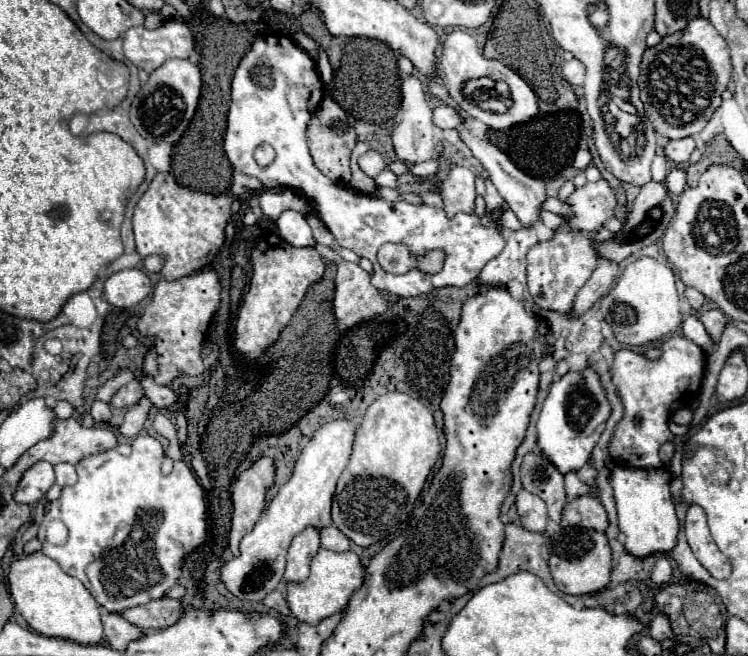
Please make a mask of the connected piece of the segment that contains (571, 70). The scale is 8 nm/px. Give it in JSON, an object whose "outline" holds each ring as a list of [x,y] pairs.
{"outline":[[[570,59],[570,61],[566,61],[564,65],[562,65],[562,75],[564,75],[564,79],[570,83],[570,85],[574,85],[574,87],[580,87],[580,85],[584,85],[584,65],[578,61],[578,59]]]}

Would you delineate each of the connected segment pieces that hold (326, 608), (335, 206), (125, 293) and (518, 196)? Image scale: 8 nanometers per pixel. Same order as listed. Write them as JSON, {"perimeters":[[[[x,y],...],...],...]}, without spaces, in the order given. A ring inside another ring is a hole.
{"perimeters":[[[[322,547],[312,559],[312,569],[308,579],[302,583],[290,583],[286,587],[286,599],[292,615],[298,621],[308,625],[318,625],[322,619],[344,611],[352,593],[362,585],[362,581],[364,581],[364,567],[356,553],[352,551],[334,553]]],[[[288,35],[258,37],[250,51],[240,59],[232,79],[232,99],[224,137],[224,151],[230,163],[242,173],[258,177],[268,189],[300,189],[308,201],[318,203],[318,215],[336,241],[374,263],[372,285],[380,291],[390,291],[398,297],[414,297],[428,293],[430,289],[448,285],[464,287],[474,281],[482,267],[504,249],[502,233],[494,225],[482,225],[480,217],[474,213],[456,213],[454,217],[448,217],[444,209],[410,205],[406,201],[388,203],[378,197],[352,193],[350,187],[328,179],[316,169],[306,145],[306,125],[320,101],[322,81],[316,73],[314,59]],[[260,143],[270,143],[276,151],[276,157],[268,167],[260,167],[254,161],[254,149]],[[388,241],[408,245],[414,255],[424,255],[426,251],[440,247],[446,251],[444,269],[436,275],[426,275],[418,269],[408,271],[406,275],[386,273],[378,265],[376,253],[380,245]]],[[[142,269],[118,271],[104,285],[104,299],[118,309],[130,309],[150,293],[152,281]]],[[[464,123],[458,131],[460,131],[462,139],[466,141],[466,145],[472,149],[474,157],[478,157],[478,159],[482,161],[482,165],[484,165],[486,173],[490,175],[492,183],[496,185],[498,193],[502,195],[502,199],[506,201],[506,205],[518,215],[518,219],[522,221],[522,225],[524,225],[524,227],[534,225],[534,223],[538,221],[540,205],[542,205],[542,201],[546,199],[546,185],[544,185],[544,181],[540,181],[540,179],[536,179],[536,177],[530,177],[530,175],[526,175],[524,171],[520,171],[498,147],[490,145],[486,139],[476,139],[476,137],[468,131],[466,123]]]]}

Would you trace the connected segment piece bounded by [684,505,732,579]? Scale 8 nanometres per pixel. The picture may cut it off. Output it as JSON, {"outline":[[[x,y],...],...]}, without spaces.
{"outline":[[[688,505],[686,511],[686,539],[688,545],[692,547],[696,559],[716,577],[716,579],[728,579],[732,567],[728,563],[728,557],[716,547],[710,529],[708,529],[708,521],[706,521],[706,513],[700,505]]]}

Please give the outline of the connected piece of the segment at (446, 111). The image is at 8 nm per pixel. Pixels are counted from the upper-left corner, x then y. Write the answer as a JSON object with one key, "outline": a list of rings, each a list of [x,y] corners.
{"outline":[[[440,105],[434,109],[434,125],[438,125],[440,129],[458,129],[462,121],[464,119],[460,119],[460,113],[456,107]]]}

